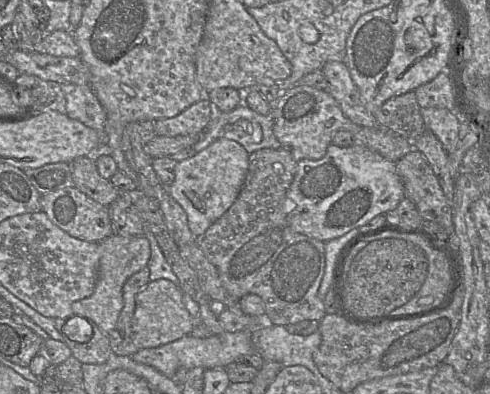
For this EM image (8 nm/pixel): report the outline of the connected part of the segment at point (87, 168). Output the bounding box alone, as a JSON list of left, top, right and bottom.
[69,156,120,207]

